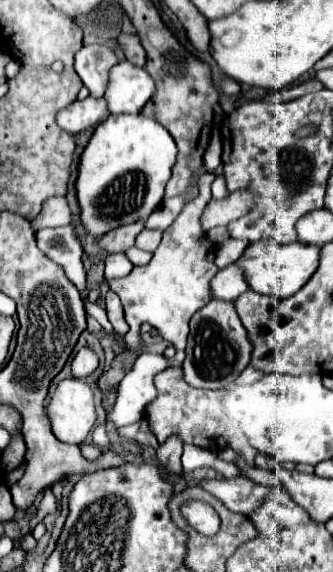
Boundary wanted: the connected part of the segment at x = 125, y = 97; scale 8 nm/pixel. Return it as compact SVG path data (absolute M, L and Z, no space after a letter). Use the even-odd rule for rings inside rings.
M124 60L110 70L104 100L112 114L138 114L150 96L154 96L154 90L150 74Z

